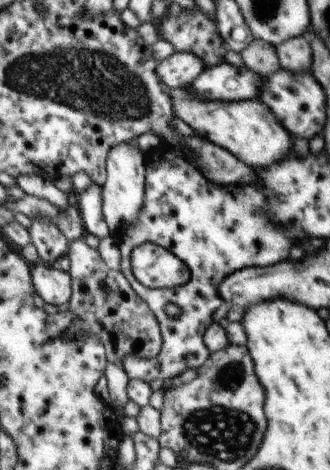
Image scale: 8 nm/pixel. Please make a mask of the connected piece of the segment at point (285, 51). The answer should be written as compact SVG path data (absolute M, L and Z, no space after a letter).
M302 35L275 46L279 66L288 72L310 72L312 74L312 46L308 37Z

